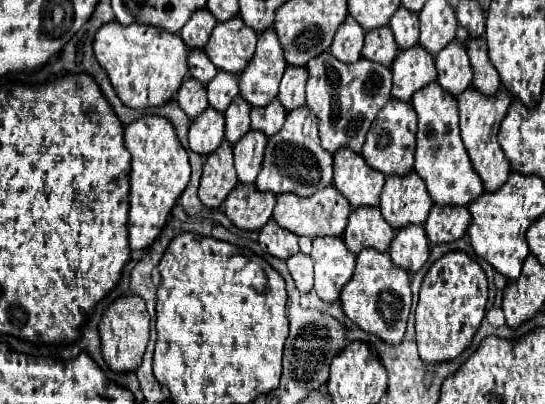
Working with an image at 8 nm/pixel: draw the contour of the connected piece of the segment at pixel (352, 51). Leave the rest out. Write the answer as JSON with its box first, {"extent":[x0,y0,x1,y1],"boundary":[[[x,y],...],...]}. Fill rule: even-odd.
{"extent":[329,16,365,64],"boundary":[[[351,16],[339,26],[333,44],[329,48],[329,52],[337,58],[343,60],[345,64],[357,62],[361,58],[361,48],[363,48],[363,38],[365,32],[363,28],[359,28],[359,24],[355,24],[355,20],[351,20]]]}

